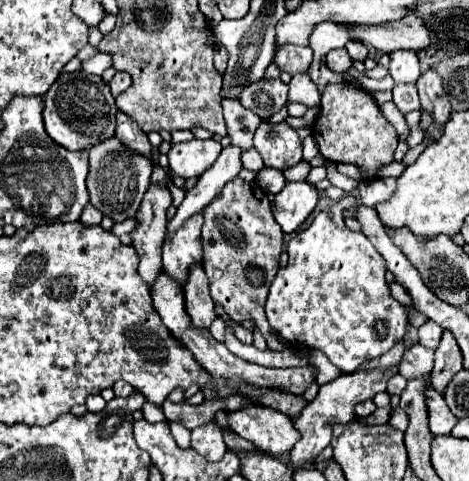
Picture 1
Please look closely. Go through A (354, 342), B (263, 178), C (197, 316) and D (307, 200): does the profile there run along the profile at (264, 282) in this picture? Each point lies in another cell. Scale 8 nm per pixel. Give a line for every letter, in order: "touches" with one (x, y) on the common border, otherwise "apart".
A: touches (266, 315)
B: touches (260, 187)
C: touches (208, 284)
D: touches (278, 224)

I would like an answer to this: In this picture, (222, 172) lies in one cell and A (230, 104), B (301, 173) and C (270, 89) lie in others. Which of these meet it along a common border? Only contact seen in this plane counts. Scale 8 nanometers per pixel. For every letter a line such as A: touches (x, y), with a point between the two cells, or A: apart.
A: touches (237, 147)
B: apart
C: apart

